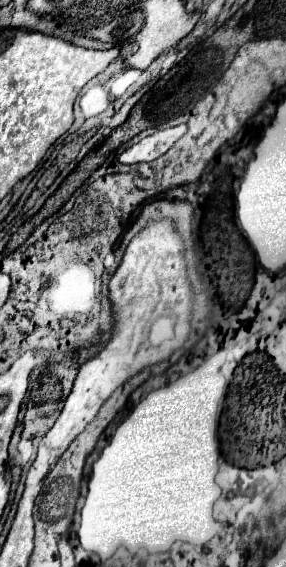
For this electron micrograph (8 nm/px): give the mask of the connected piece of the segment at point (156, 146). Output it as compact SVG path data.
M178 124L178 126L172 126L172 128L162 128L158 132L154 132L152 136L146 136L142 138L140 142L132 144L130 148L126 148L122 154L120 154L120 162L122 164L138 164L138 162L152 162L156 160L158 156L162 156L164 152L170 150L170 146L182 138L186 134L188 126L186 124Z

